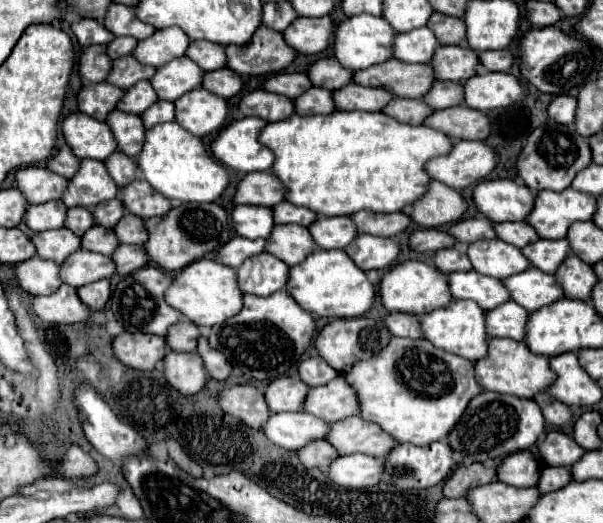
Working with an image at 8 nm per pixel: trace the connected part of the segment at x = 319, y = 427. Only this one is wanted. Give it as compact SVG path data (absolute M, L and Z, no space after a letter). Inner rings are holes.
M281 412L271 414L261 430L273 444L285 450L299 450L309 442L325 438L329 424L305 412Z

